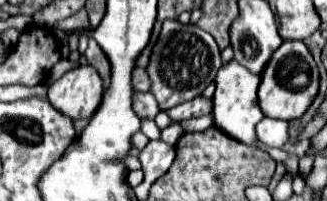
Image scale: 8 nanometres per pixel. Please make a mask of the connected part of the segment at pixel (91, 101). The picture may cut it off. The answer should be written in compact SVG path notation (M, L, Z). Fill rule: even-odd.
M77 66L49 86L49 102L71 120L89 120L103 96L103 80L93 66Z

